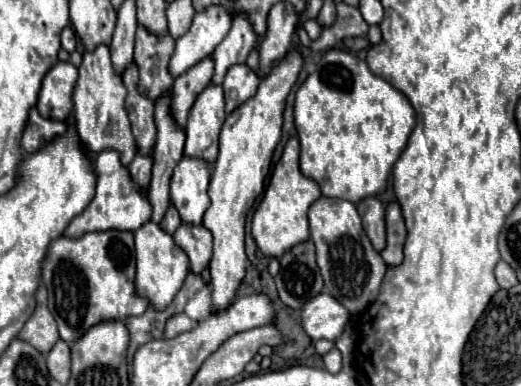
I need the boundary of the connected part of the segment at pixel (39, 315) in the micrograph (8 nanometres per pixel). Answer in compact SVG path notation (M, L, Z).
M43 285L39 286L35 295L37 301L36 311L34 311L34 315L26 321L24 329L22 329L20 335L18 335L18 339L32 343L32 345L34 345L40 353L44 353L44 355L46 355L46 353L56 345L56 341L60 339L60 335L58 335L58 331L56 331L56 319L52 319L52 313L48 311L48 305L46 305L47 292L47 289Z

